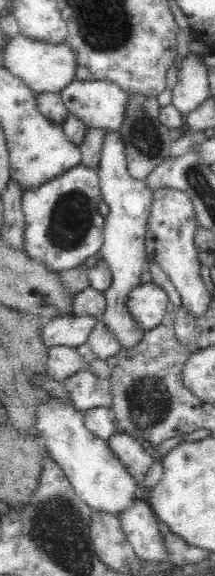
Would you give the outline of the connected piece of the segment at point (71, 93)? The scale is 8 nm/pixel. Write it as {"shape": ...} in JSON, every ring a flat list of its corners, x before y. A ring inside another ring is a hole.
{"shape":[[74,78,64,89,59,91,61,100,68,112,76,114,84,125,91,128,102,128,108,132,121,129,130,94,110,80,79,80]]}

